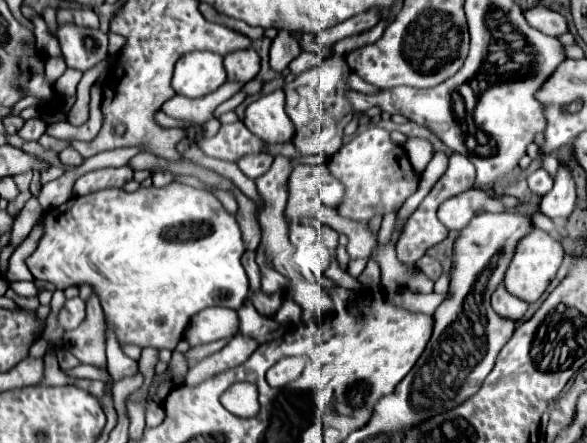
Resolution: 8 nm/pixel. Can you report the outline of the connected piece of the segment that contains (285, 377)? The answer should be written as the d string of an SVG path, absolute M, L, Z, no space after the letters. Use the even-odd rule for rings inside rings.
M290 356L290 358L282 358L278 360L268 372L266 372L266 380L270 386L284 386L292 380L298 378L298 374L302 372L302 366L306 364L306 358L302 356Z

